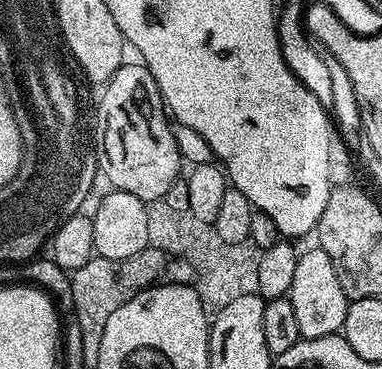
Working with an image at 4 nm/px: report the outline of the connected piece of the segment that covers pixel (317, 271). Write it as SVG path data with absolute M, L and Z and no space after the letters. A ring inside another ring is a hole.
M311 245L307 251L303 250L299 254L288 298L304 339L339 334L351 304L340 285L340 277L336 277L336 265L332 265L332 257L328 257L328 253L324 253L324 249L317 245Z

